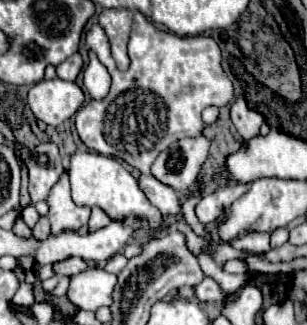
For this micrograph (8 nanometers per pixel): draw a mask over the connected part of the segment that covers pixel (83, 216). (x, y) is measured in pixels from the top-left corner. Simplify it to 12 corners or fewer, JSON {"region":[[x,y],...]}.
{"region":[[68,175],[52,187],[48,219],[52,233],[78,231],[90,209],[72,201]]}

